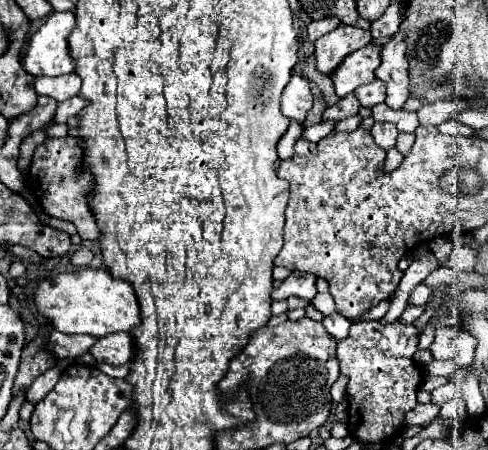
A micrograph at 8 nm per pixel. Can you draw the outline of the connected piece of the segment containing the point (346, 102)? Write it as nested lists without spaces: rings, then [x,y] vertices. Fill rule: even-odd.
[[[348,94],[348,96],[340,98],[338,104],[326,108],[322,120],[334,120],[334,122],[338,122],[338,120],[344,120],[344,118],[350,118],[350,116],[358,114],[360,108],[362,108],[362,106],[360,106],[360,102],[356,100],[356,96],[354,96],[354,94]]]

